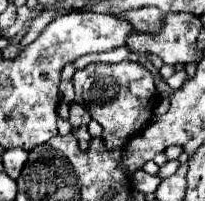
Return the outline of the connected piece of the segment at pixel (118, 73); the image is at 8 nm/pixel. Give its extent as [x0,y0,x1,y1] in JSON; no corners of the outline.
[73,60,157,148]

